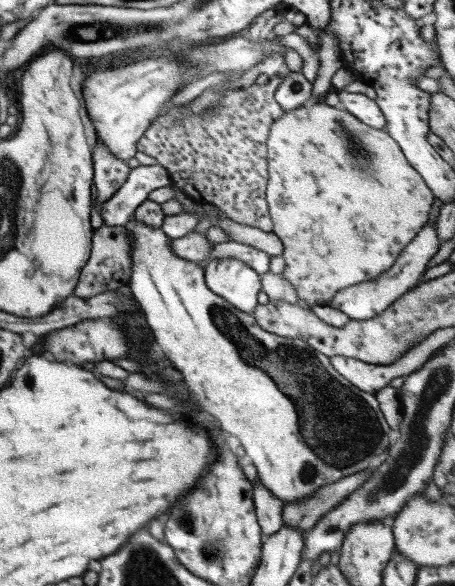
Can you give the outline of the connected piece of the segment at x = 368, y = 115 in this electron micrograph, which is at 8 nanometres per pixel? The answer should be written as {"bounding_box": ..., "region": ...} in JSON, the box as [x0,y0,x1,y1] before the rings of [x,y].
{"bounding_box":[337,91,385,130],"region":[[[338,91],[337,96],[344,110],[355,116],[357,120],[371,128],[385,130],[383,113],[374,100],[369,99],[365,94],[346,91]]]}

